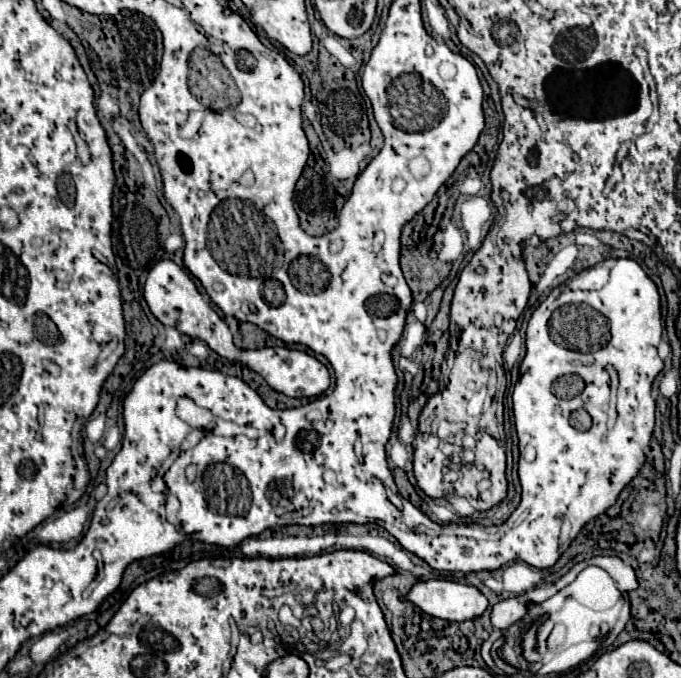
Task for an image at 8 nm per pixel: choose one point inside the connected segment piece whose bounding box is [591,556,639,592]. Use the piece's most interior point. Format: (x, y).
(625, 575)

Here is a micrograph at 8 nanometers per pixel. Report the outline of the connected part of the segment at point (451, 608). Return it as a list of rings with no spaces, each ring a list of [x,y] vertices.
[[[449,580],[415,582],[412,590],[401,600],[409,600],[425,614],[449,622],[473,620],[483,616],[483,612],[489,608],[488,599],[475,586]]]

